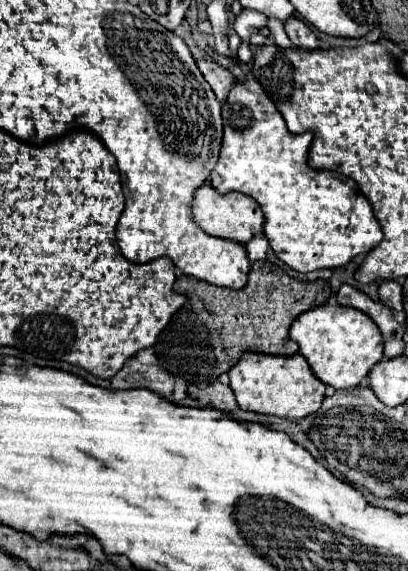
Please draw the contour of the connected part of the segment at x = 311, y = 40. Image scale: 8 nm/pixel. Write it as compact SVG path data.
M293 18L293 22L285 22L285 32L287 32L289 40L293 42L293 46L299 48L299 50L311 52L311 50L319 50L321 48L319 38L299 18Z

